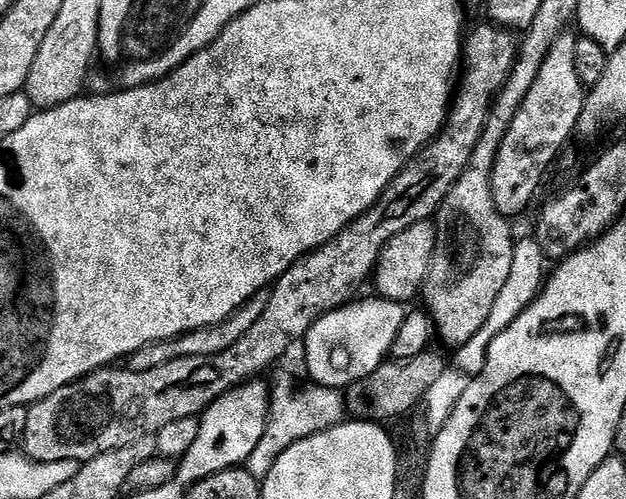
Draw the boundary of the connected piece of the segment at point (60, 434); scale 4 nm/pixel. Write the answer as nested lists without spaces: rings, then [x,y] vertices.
[[[488,25],[477,26],[474,30],[472,27],[466,35],[459,81],[455,87],[453,104],[449,107],[449,119],[445,122],[445,129],[402,168],[399,176],[395,176],[395,180],[385,189],[381,199],[366,214],[356,218],[347,228],[343,228],[337,238],[332,238],[319,249],[312,250],[310,254],[304,254],[295,264],[291,264],[291,268],[287,268],[287,272],[283,272],[283,276],[277,279],[269,290],[269,303],[267,308],[263,308],[263,316],[255,320],[255,325],[252,326],[251,332],[247,332],[247,336],[235,340],[235,344],[231,344],[231,348],[223,352],[215,352],[211,356],[187,356],[171,360],[167,364],[159,364],[159,368],[96,370],[51,392],[51,396],[43,396],[43,400],[34,402],[27,412],[27,426],[20,441],[25,457],[33,458],[37,462],[75,460],[79,464],[84,464],[95,456],[103,456],[103,452],[121,450],[133,442],[142,441],[146,436],[157,435],[163,428],[167,428],[167,424],[171,424],[171,420],[197,418],[204,414],[211,404],[215,404],[219,396],[223,396],[243,382],[260,379],[264,370],[272,371],[278,365],[276,362],[296,342],[298,345],[322,316],[346,305],[356,295],[353,293],[368,278],[370,281],[385,245],[395,236],[399,236],[403,228],[411,228],[411,224],[430,221],[443,204],[447,192],[451,192],[455,180],[463,176],[463,168],[467,168],[467,160],[471,160],[471,152],[475,152],[479,136],[483,136],[483,128],[487,124],[491,108],[503,84],[507,84],[507,76],[511,76],[511,70],[515,68],[517,60],[518,35],[508,26]]]

